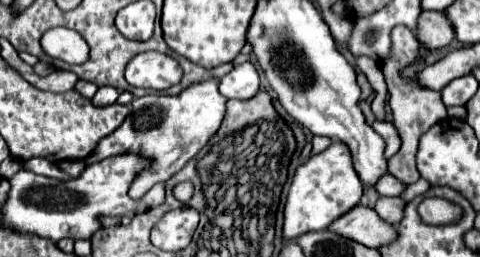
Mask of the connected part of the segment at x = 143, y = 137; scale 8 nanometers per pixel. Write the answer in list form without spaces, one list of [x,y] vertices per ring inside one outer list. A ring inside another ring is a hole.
[[[208,77],[206,81],[192,83],[182,93],[170,97],[170,95],[146,95],[140,99],[134,99],[130,105],[128,119],[108,137],[104,137],[96,149],[86,157],[86,163],[96,163],[106,157],[118,155],[118,153],[140,153],[144,157],[150,157],[154,165],[148,171],[142,171],[140,177],[136,177],[136,183],[130,187],[130,197],[142,199],[152,185],[170,179],[180,167],[184,167],[210,139],[216,135],[216,131],[222,125],[222,119],[226,115],[226,101],[220,91],[218,83],[220,79]]]

